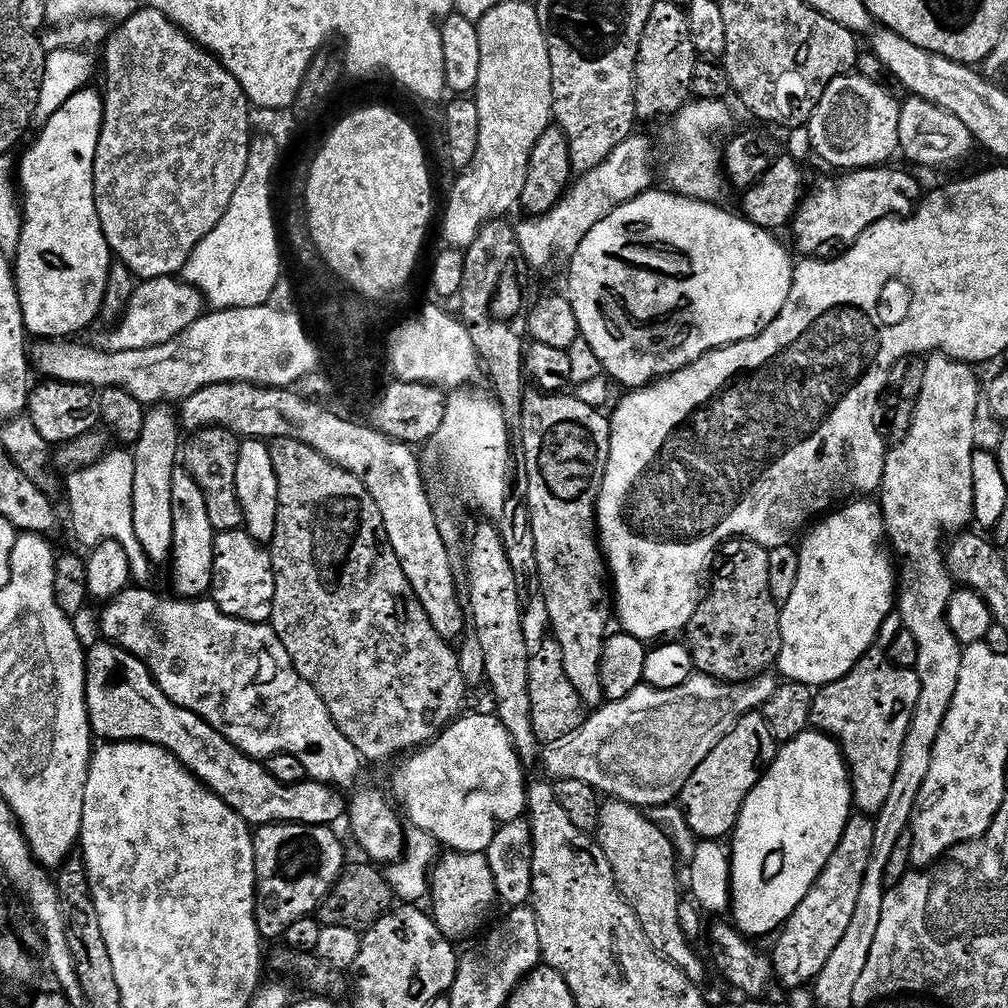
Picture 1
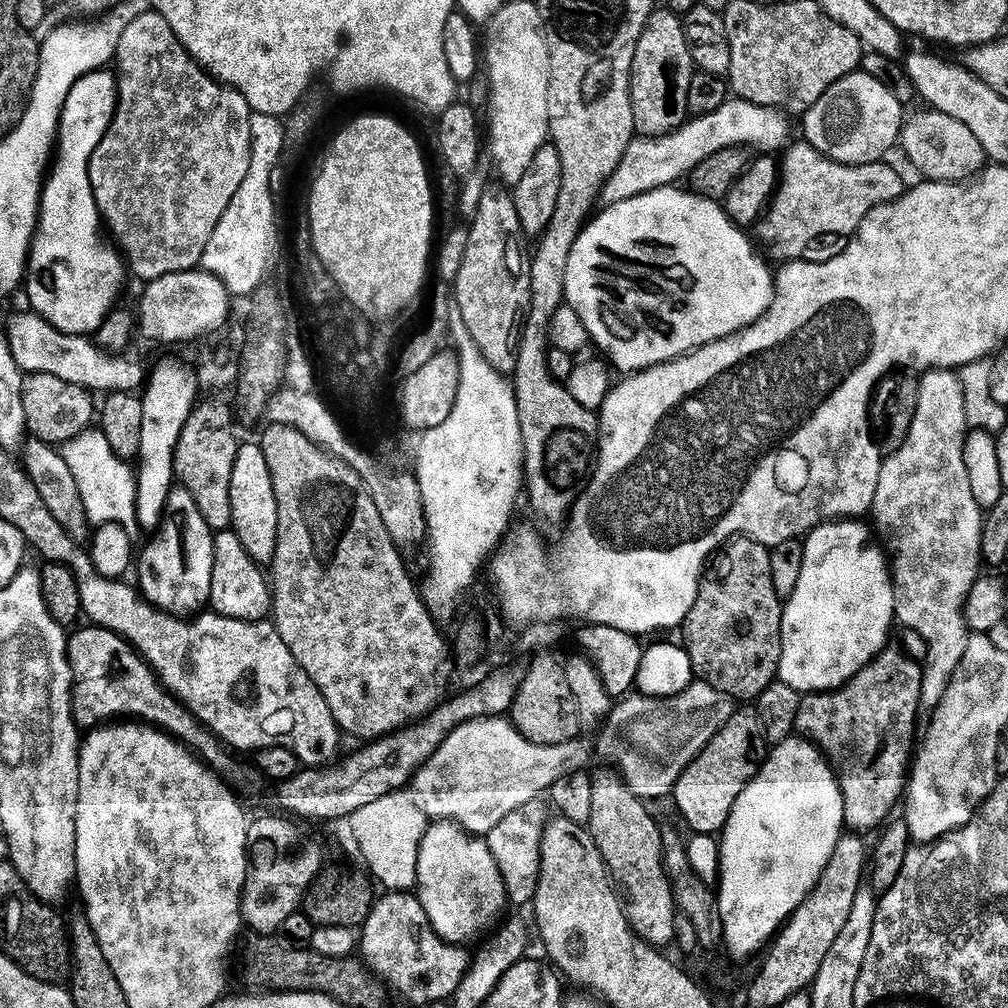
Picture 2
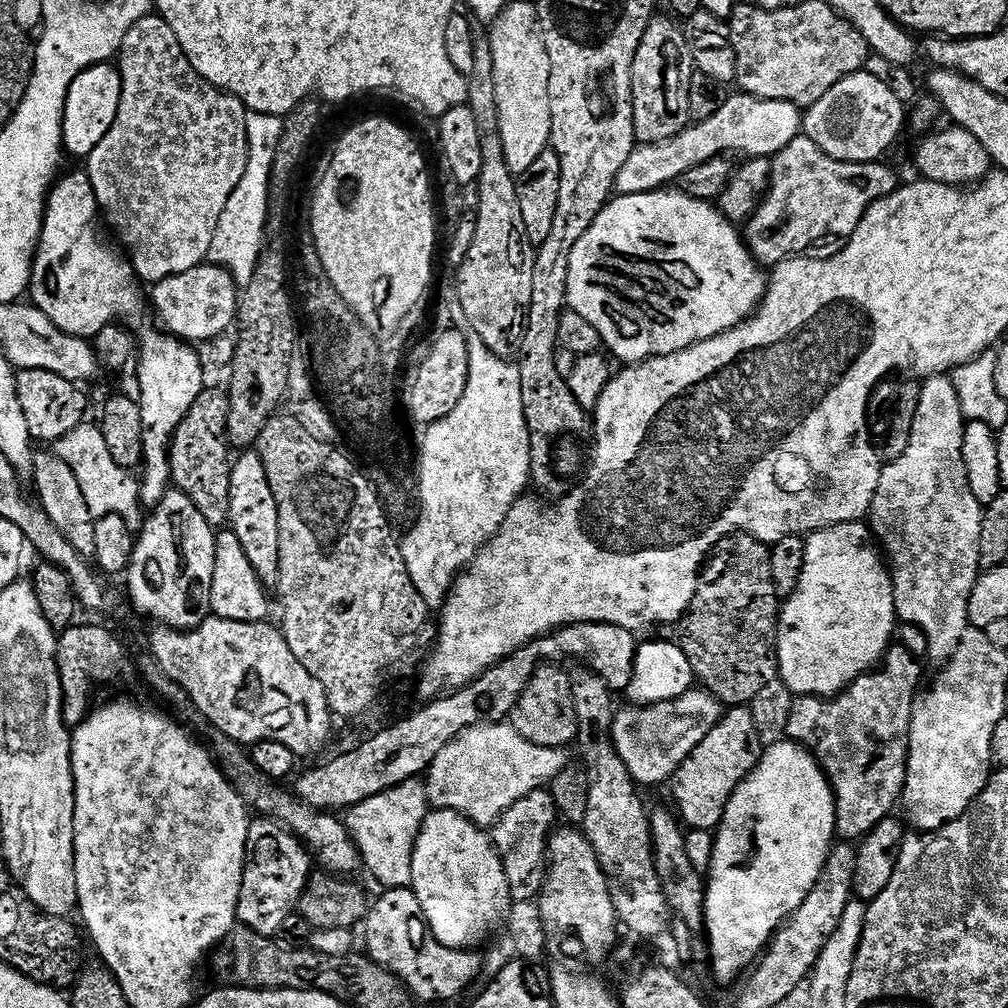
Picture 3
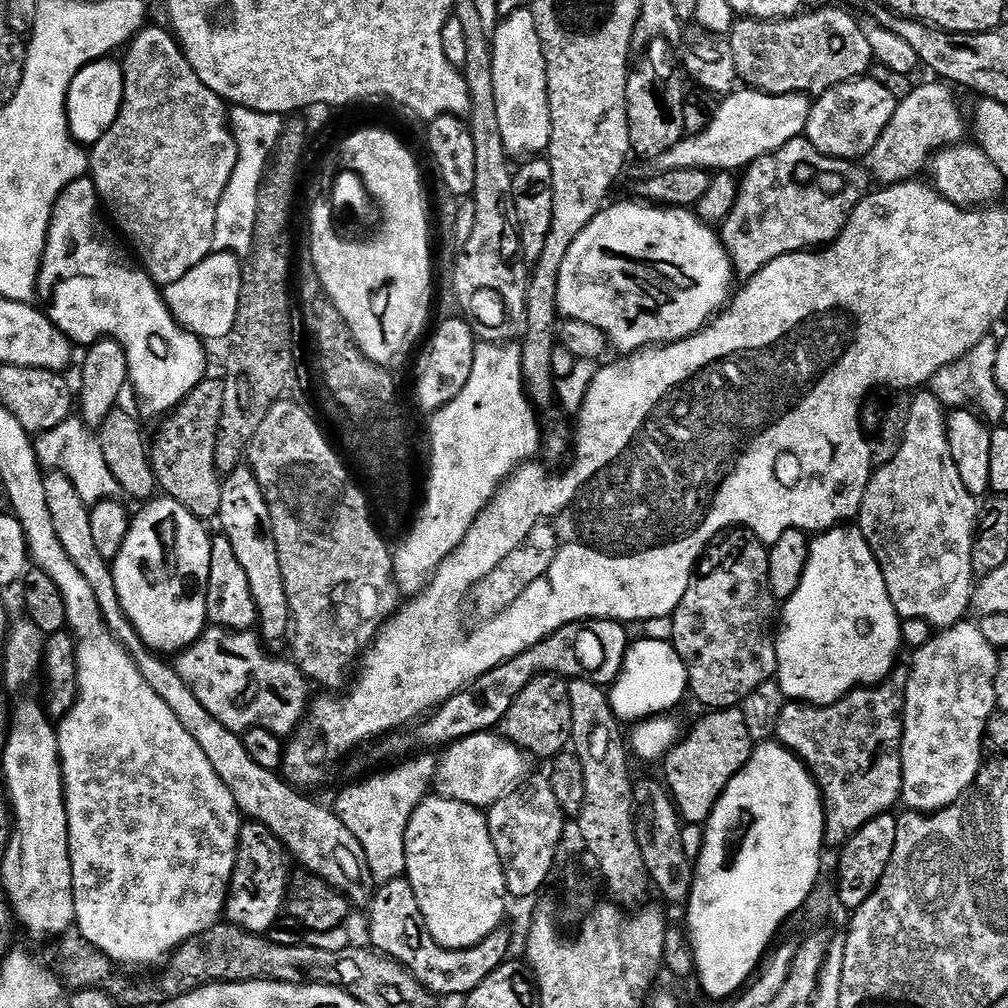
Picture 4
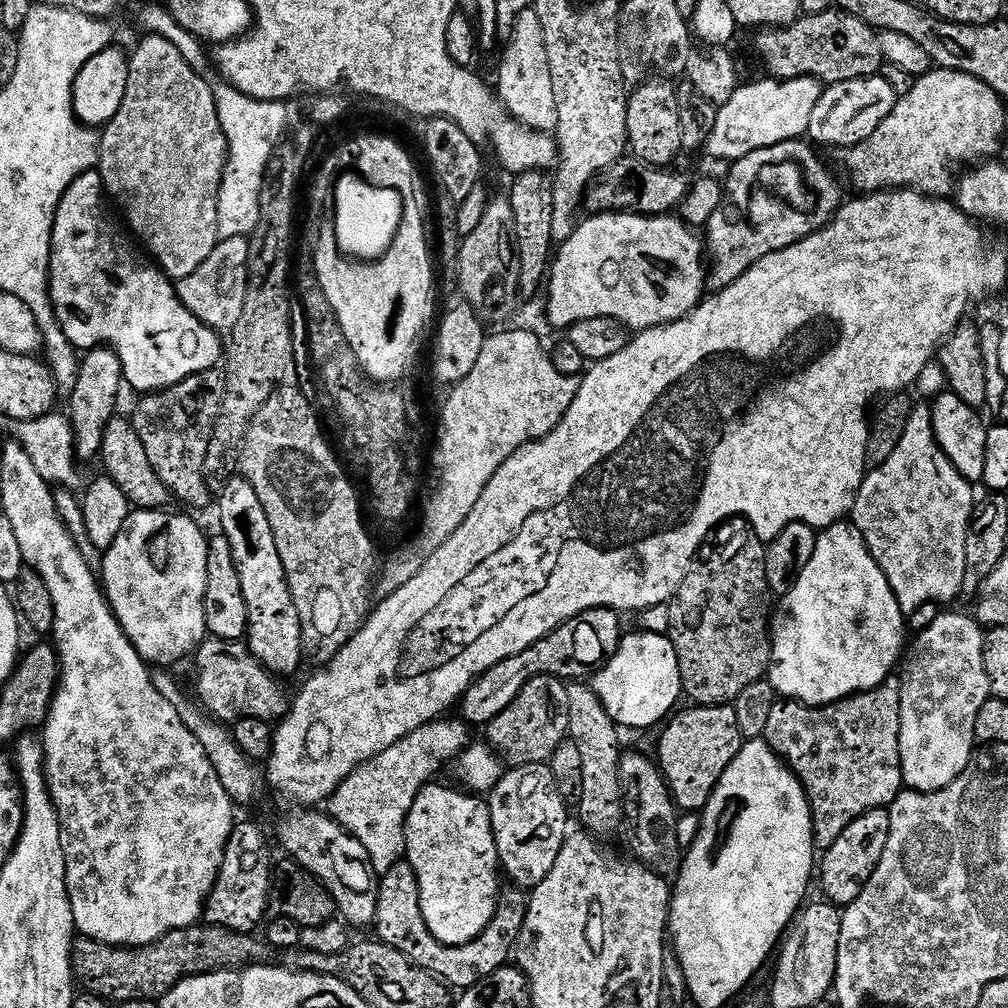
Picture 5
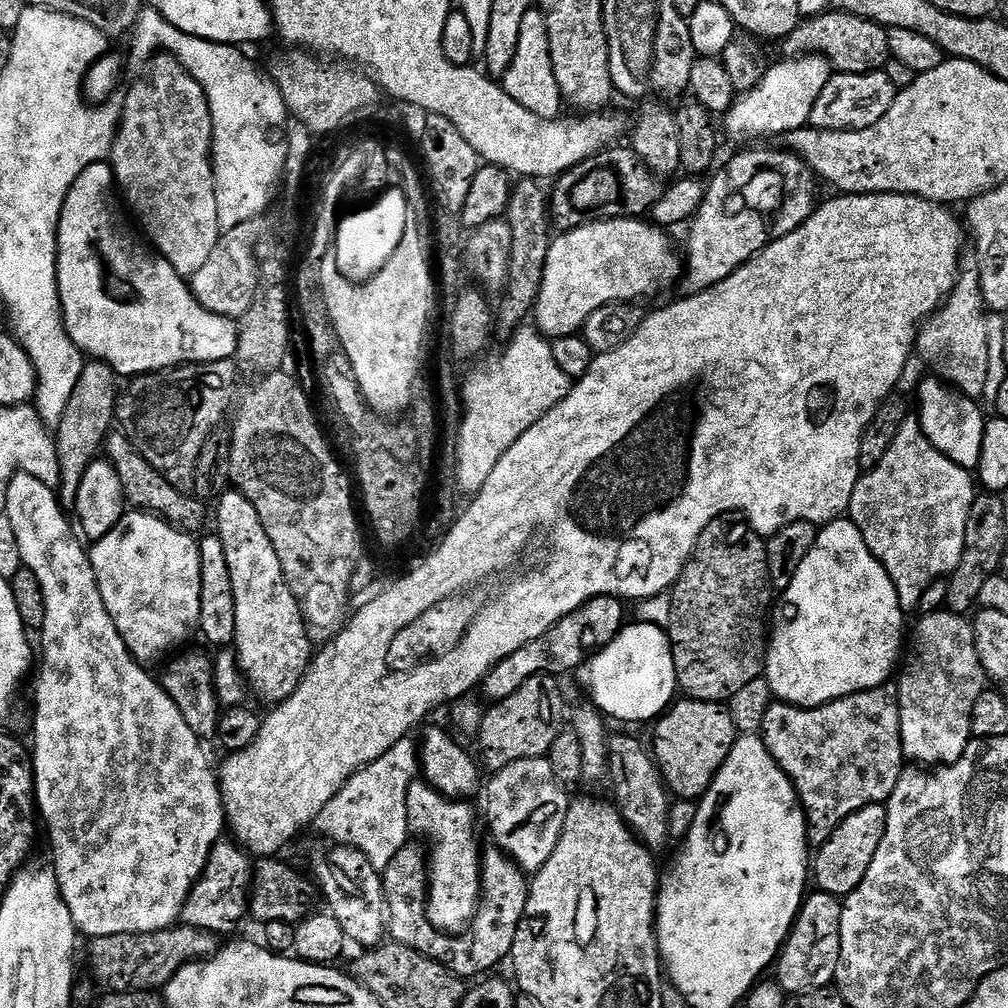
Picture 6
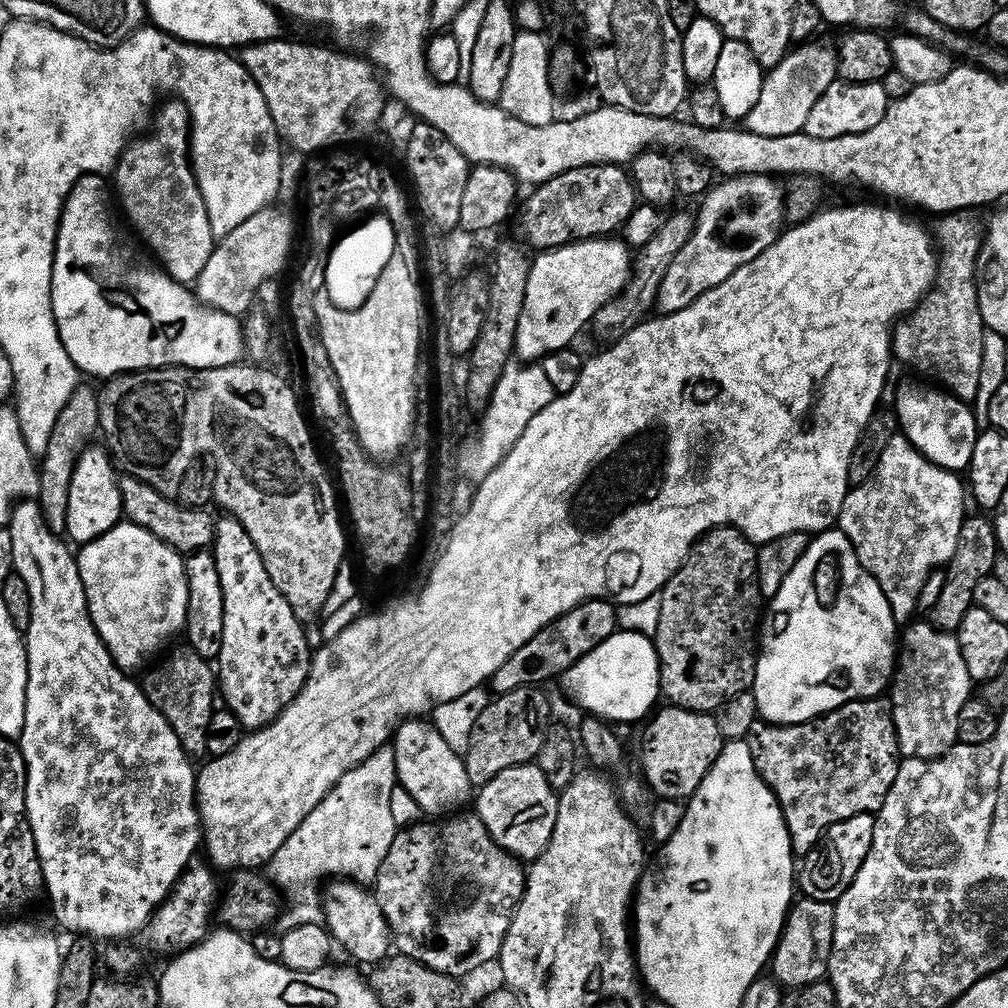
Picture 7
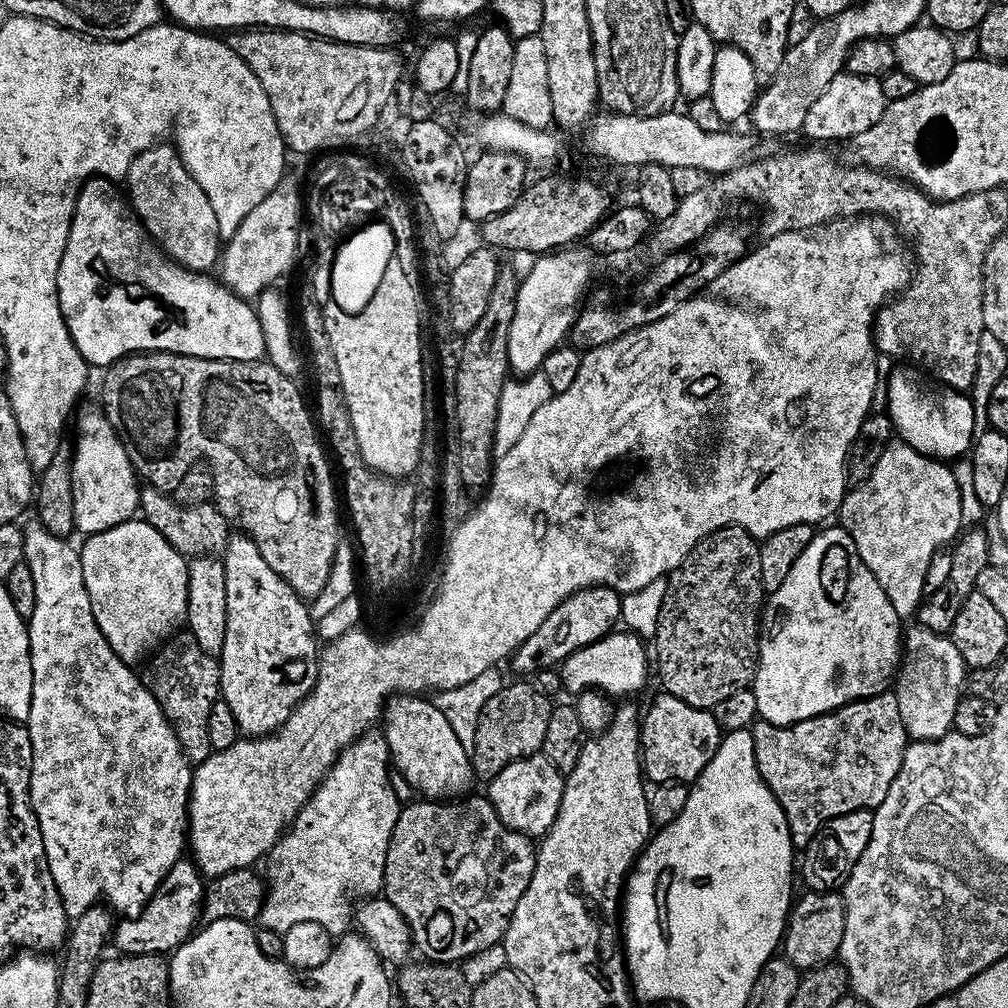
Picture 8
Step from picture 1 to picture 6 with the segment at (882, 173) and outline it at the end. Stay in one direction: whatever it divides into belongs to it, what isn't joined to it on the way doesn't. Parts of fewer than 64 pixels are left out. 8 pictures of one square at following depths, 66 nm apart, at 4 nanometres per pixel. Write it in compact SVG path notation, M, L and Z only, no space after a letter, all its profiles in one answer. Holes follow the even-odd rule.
M744 152L736 156L716 177L706 184L704 201L691 221L692 233L688 236L686 252L686 275L682 280L683 291L688 294L705 292L717 288L723 280L730 278L746 261L752 260L766 246L775 240L786 238L798 226L806 223L818 207L816 200L818 177L794 152Z

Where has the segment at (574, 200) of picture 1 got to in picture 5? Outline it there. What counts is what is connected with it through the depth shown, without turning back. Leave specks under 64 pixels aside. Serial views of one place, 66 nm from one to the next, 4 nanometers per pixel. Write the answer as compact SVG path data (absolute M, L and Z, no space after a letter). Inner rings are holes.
M803 76L797 80L773 80L763 78L757 84L741 83L730 102L719 105L717 121L706 145L716 160L735 162L746 158L754 150L766 146L778 146L778 142L801 139L810 126L810 114L818 106L822 85L813 76Z

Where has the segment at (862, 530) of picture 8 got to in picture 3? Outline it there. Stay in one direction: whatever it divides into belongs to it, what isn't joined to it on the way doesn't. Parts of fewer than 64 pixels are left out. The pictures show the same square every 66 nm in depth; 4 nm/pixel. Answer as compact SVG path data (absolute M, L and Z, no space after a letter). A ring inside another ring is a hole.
M944 374L925 379L920 385L918 410L910 430L910 446L906 446L898 459L889 460L881 467L870 513L871 535L878 541L890 569L897 617L903 623L918 626L926 634L929 661L946 662L958 650L970 628L968 599L976 579L982 575L978 534L982 534L984 508L970 490L966 466L962 462L965 423L951 379Z

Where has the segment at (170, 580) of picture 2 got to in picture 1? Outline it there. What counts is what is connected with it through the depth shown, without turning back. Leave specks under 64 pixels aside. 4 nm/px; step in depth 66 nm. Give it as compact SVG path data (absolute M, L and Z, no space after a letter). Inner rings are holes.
M177 470L172 479L172 505L174 506L174 538L172 539L172 588L177 597L198 600L209 595L214 566L216 532L210 526L208 503L198 482L186 470Z

